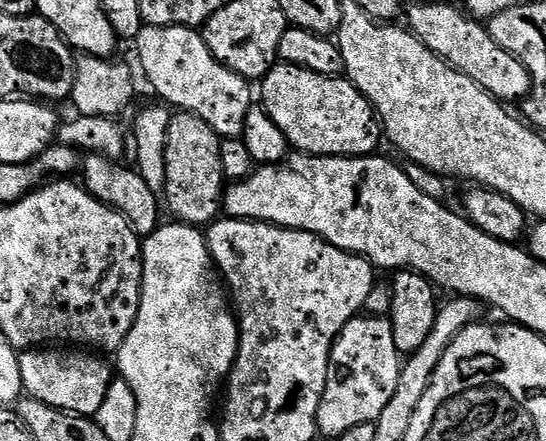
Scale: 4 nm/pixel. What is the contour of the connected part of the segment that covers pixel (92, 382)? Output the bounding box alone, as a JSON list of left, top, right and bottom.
[19,349,112,417]

